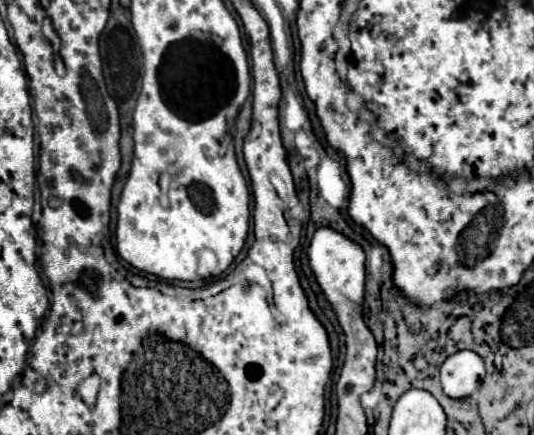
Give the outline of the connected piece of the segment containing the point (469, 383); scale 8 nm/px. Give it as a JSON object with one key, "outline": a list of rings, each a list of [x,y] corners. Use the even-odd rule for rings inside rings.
{"outline":[[[460,350],[442,364],[440,382],[450,398],[468,398],[478,390],[484,374],[484,360],[472,350]]]}

